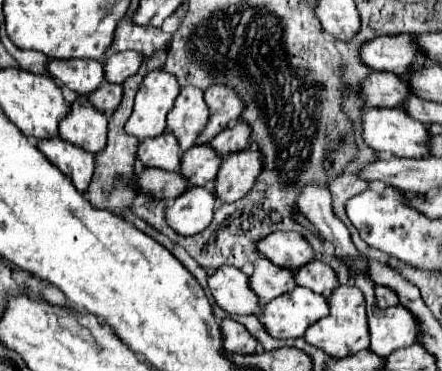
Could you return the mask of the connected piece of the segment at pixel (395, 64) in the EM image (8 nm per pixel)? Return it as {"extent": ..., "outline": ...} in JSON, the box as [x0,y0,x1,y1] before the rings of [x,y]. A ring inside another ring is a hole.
{"extent":[361,36,425,74],"outline":[[[379,36],[361,46],[361,62],[379,72],[407,74],[417,66],[423,66],[425,58],[419,58],[415,50],[411,50],[411,36]]]}

